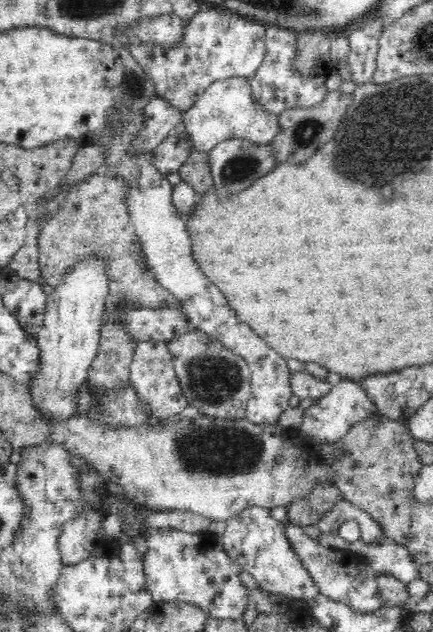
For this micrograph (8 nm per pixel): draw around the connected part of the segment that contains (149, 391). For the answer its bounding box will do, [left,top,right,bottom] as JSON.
[129,341,189,417]

